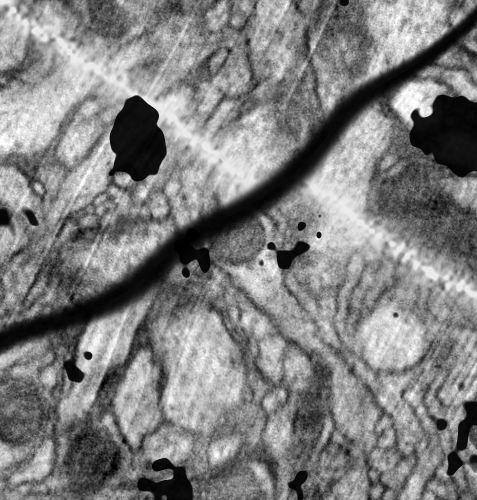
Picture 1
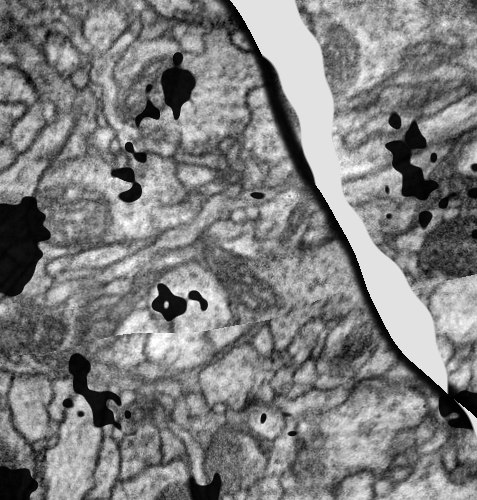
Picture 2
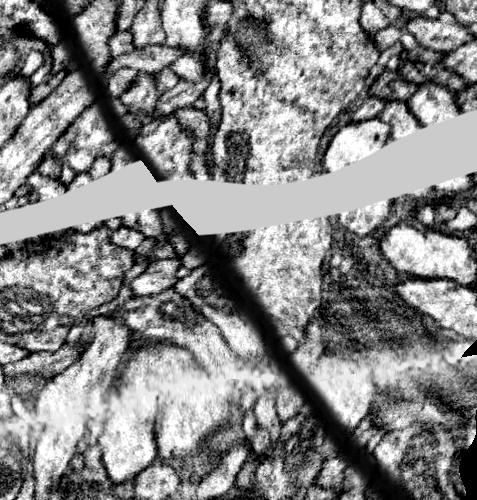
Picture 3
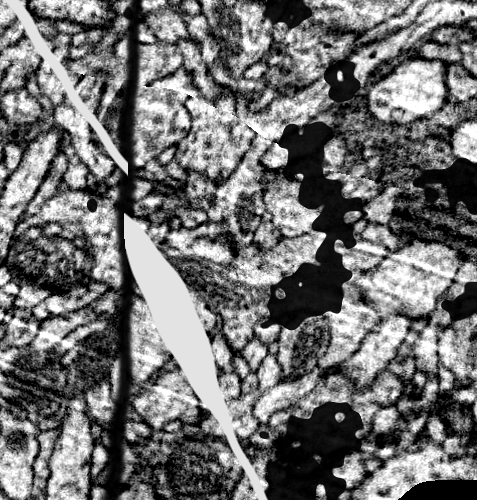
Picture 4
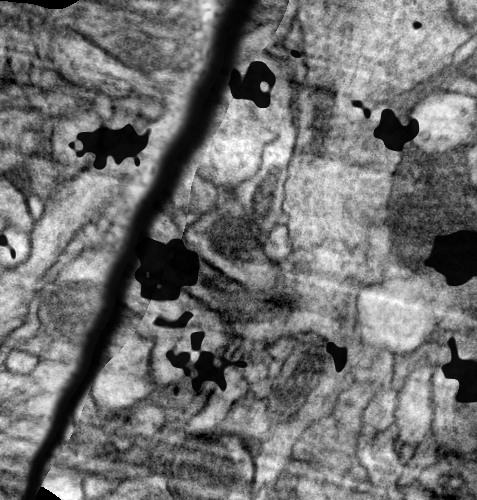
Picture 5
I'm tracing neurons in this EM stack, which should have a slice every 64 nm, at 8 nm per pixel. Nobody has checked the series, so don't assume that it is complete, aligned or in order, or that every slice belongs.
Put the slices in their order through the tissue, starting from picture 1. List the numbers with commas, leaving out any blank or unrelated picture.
1, 3, 5, 4, 2

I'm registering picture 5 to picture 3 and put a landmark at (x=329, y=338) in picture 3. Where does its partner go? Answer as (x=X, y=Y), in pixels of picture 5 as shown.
(x=397, y=251)

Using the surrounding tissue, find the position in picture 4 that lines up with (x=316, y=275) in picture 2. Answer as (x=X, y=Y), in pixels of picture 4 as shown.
(x=282, y=268)

